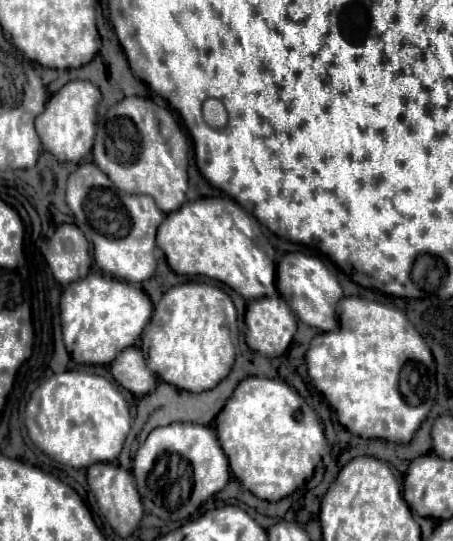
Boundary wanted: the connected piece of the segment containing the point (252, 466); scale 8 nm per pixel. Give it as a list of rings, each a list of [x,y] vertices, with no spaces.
[[[250,376],[236,386],[234,394],[216,418],[216,434],[222,444],[222,450],[228,456],[232,474],[242,482],[244,488],[248,488],[260,500],[278,502],[292,494],[296,488],[300,488],[314,474],[314,466],[320,460],[320,452],[326,446],[326,438],[320,418],[300,418],[302,402],[304,400],[300,398],[300,394],[285,381]]]

